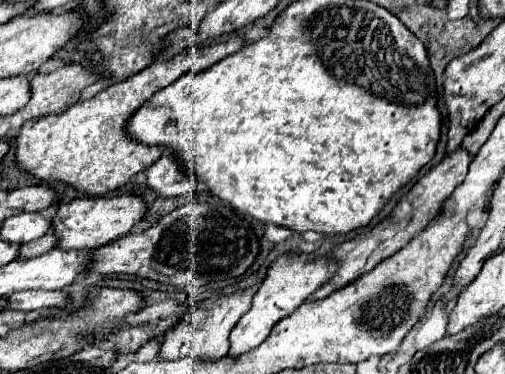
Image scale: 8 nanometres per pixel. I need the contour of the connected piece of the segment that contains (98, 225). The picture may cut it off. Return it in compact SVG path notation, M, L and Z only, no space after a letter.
M124 194L124 196L84 196L76 198L74 202L60 204L58 214L54 216L54 232L60 236L60 248L66 246L68 250L72 248L86 248L86 250L96 250L102 248L124 234L132 230L134 224L142 220L146 214L146 202L140 196L134 194Z

